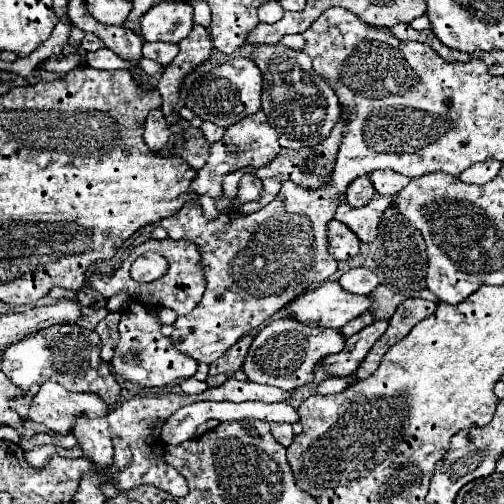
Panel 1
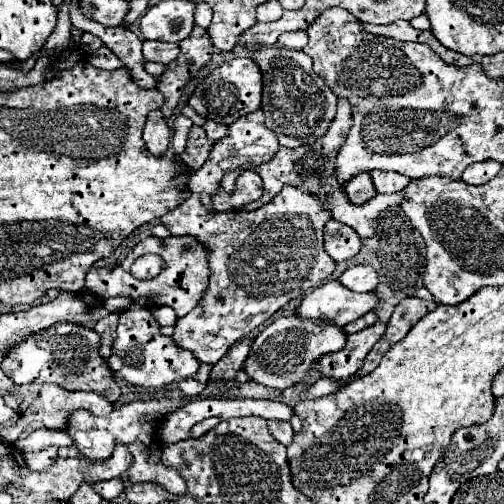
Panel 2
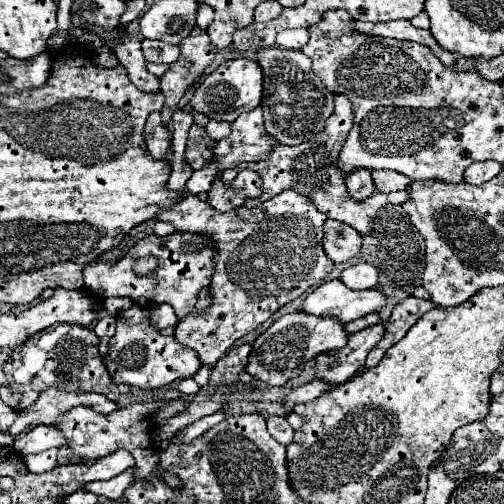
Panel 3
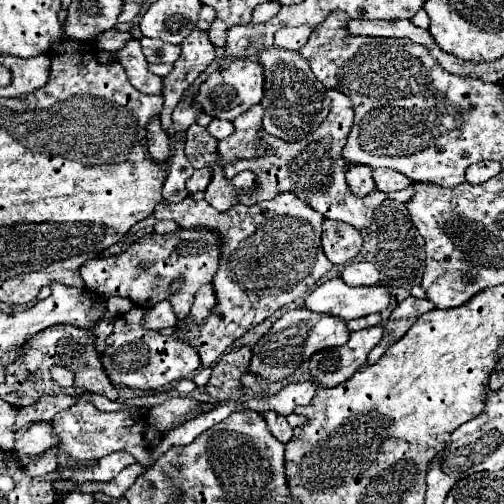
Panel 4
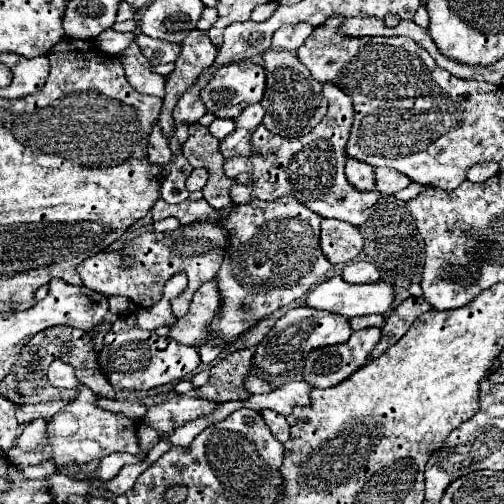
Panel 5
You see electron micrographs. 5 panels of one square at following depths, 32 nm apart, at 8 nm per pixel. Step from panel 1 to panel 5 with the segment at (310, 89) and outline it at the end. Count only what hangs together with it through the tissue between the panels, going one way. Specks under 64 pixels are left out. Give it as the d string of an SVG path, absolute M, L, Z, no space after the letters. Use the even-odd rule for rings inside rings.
M268 50L262 54L262 58L266 70L266 92L260 102L266 110L266 116L262 122L268 130L288 138L310 132L320 118L324 118L328 108L328 102L322 96L322 84L308 72L308 68L304 68L304 64L300 64L294 52Z

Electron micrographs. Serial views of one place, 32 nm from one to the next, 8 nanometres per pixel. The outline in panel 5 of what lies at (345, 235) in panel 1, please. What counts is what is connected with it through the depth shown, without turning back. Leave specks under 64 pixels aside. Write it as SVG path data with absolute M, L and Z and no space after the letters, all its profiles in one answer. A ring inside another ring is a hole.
M324 218L320 224L320 246L330 264L346 264L362 252L364 238L356 226Z

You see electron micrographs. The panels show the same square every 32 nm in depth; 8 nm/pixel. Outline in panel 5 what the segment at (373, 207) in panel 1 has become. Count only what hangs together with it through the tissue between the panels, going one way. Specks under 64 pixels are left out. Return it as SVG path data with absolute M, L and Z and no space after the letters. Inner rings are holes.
M322 84L324 98L328 100L328 112L320 120L320 124L300 138L284 138L270 132L264 124L260 124L252 138L252 154L242 156L236 154L226 158L224 172L228 178L236 178L240 174L250 174L252 184L232 184L230 196L236 204L248 202L250 198L260 198L266 202L278 200L282 196L294 196L306 208L320 214L322 218L346 220L354 226L360 226L372 210L372 204L378 198L378 192L360 192L356 190L344 174L346 162L346 142L352 126L352 100L340 90L336 84Z

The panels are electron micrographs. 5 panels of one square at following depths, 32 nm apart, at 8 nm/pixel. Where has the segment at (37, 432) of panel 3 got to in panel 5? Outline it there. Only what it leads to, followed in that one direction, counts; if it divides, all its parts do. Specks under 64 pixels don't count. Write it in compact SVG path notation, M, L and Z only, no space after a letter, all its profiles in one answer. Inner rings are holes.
M44 420L28 422L22 428L22 434L18 436L18 448L36 450L42 444L46 444L46 422Z

